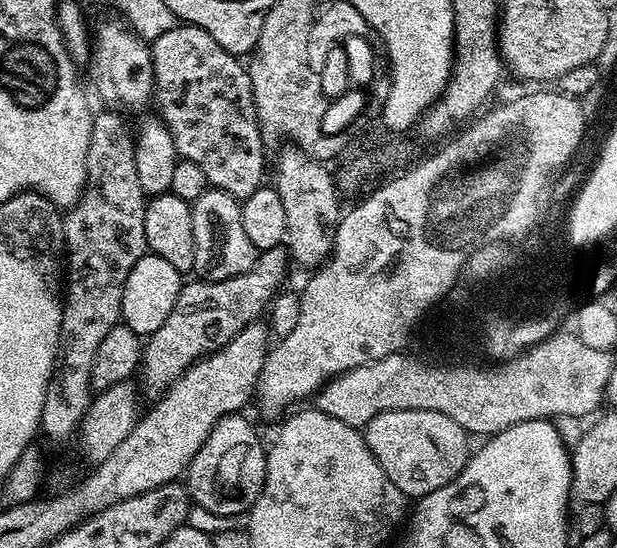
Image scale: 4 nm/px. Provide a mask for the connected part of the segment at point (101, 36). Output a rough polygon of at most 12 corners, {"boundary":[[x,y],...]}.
{"boundary":[[123,19],[94,28],[105,105],[153,99],[152,50]]}

